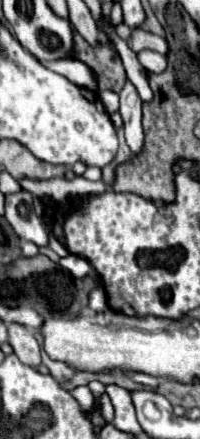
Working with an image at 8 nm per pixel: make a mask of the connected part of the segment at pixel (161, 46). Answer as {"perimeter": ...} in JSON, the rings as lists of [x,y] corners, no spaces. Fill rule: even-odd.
{"perimeter":[[[133,29],[131,39],[129,39],[129,47],[135,53],[139,53],[143,49],[151,49],[151,51],[157,51],[157,53],[167,53],[169,51],[169,45],[167,45],[167,39],[165,37],[147,33],[143,29]]]}

